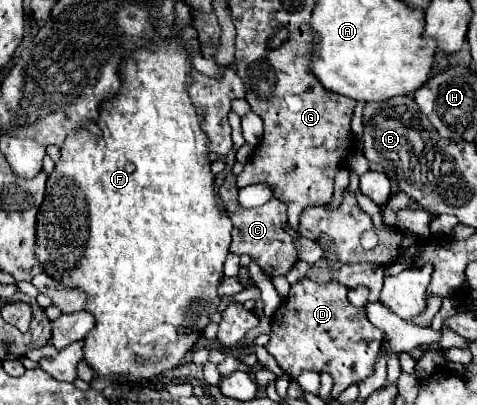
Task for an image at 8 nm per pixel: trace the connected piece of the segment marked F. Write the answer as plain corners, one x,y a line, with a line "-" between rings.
171,39
167,47
155,49
155,51
139,51
133,53
133,57
123,65
121,73
125,77
121,95
113,97
113,101
107,101
107,105
101,107
101,117
97,119
99,129
103,131
101,137
93,137
87,131
79,131
75,135
69,135
61,147
61,159
55,165
55,171
47,179
47,193
37,213
37,241
35,241
35,255
41,261
45,273
65,285
67,289
83,289
87,293
85,311
89,311
95,317
95,327
85,337
83,345
83,359
85,363
95,371
99,377
113,377
115,385
127,383
127,381
139,381
139,379
151,379
157,373
163,373
167,369
179,367
181,359
195,347
197,339
201,337
203,329
209,325
211,315
217,313
219,307
219,295
217,289
223,281
223,263
229,255
229,243
231,243
231,221
227,213
219,207
217,197
213,193
215,175
209,169
207,159
207,137
201,131
201,117
193,109
193,103
187,95
187,83
189,83
189,69
191,59
181,49
181,45

